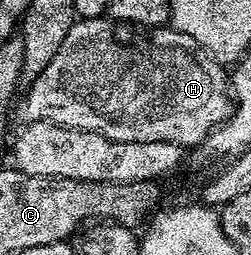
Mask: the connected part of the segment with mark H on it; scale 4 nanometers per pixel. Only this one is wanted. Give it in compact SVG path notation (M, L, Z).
M105 16L75 20L55 58L28 85L22 106L17 106L16 113L23 117L23 122L51 121L124 143L201 145L211 129L227 121L232 112L232 90L227 70L222 70L223 62L214 60L199 49L196 39L173 27L151 28L147 37L130 37L129 32L129 28L119 27Z

